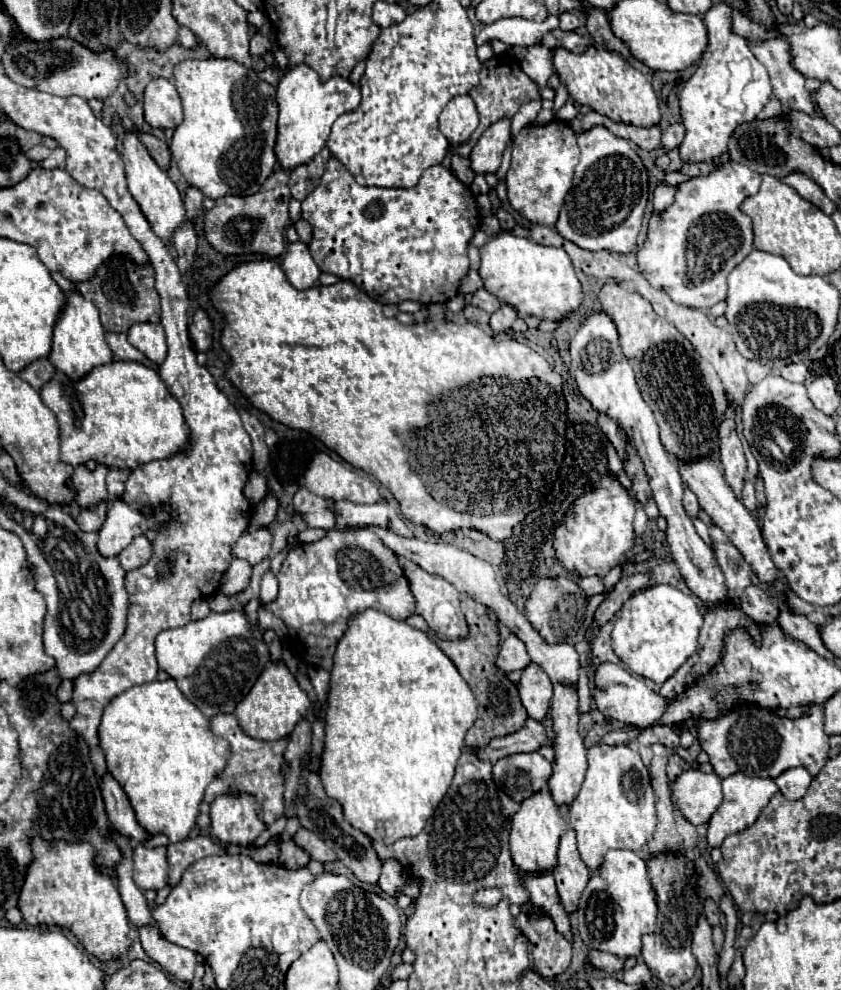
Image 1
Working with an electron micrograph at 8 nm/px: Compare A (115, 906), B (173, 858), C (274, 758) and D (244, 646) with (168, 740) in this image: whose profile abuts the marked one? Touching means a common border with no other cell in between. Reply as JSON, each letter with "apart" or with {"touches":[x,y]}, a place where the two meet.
{"A":"apart","B":{"touches":[180,840]},"C":{"touches":[228,758]},"D":{"touches":[188,699]}}

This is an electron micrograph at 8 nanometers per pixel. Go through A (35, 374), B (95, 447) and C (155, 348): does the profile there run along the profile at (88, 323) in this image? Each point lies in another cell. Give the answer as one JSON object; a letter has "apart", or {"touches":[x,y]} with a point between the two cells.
{"A":{"touches":[52,363]},"B":{"touches":[85,375]},"C":"apart"}

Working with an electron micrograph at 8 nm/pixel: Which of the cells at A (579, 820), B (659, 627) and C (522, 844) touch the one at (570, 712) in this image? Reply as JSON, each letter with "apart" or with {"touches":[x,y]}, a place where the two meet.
{"A":{"touches":[584,777]},"B":"apart","C":{"touches":[552,797]}}

